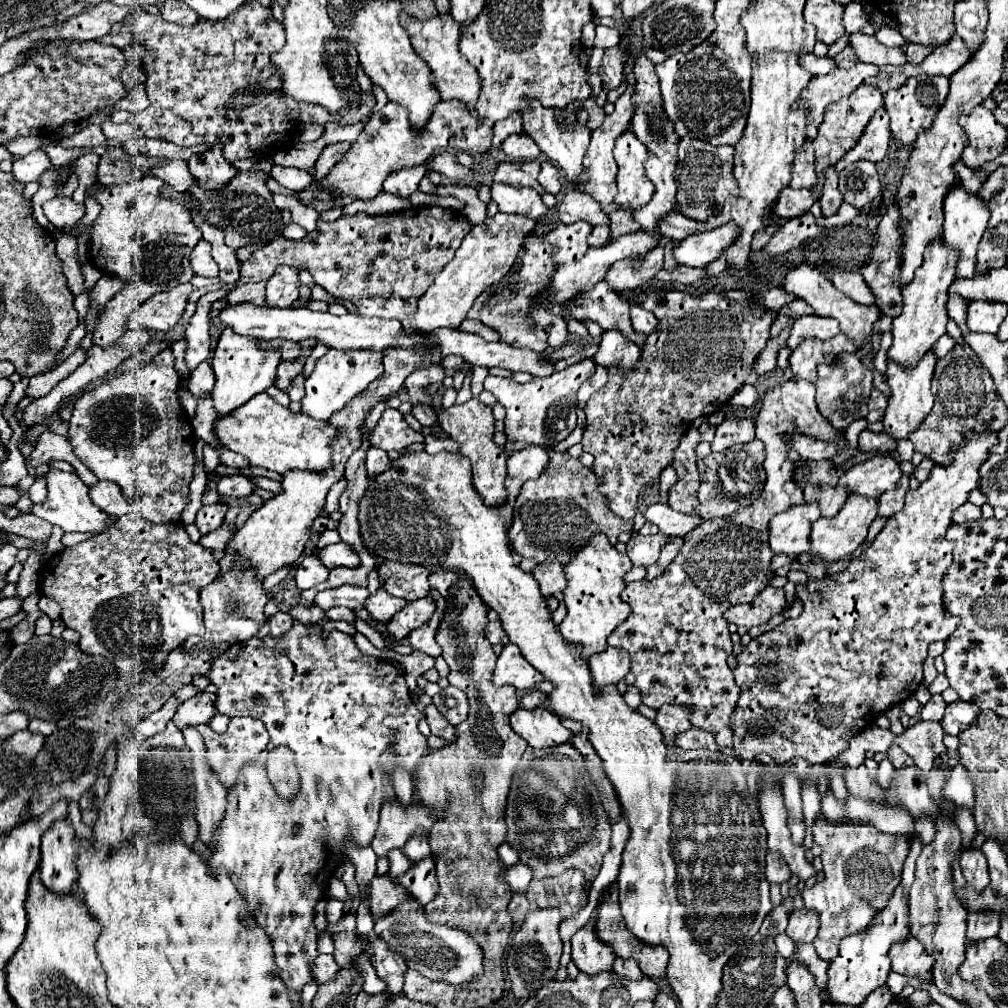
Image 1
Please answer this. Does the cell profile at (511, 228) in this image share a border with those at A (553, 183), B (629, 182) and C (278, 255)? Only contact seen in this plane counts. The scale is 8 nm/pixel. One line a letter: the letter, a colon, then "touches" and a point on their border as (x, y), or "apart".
A: apart
B: apart
C: touches (437, 275)

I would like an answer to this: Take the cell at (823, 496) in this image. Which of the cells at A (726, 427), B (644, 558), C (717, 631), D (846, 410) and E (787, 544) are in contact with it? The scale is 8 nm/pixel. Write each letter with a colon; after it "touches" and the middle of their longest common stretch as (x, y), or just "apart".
A: apart
B: apart
C: touches (803, 494)
D: apart
E: touches (817, 506)

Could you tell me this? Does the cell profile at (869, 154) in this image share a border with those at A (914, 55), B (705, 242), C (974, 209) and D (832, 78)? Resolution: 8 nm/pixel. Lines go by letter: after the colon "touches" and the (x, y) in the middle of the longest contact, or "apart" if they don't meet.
A: apart
B: apart
C: apart
D: apart

